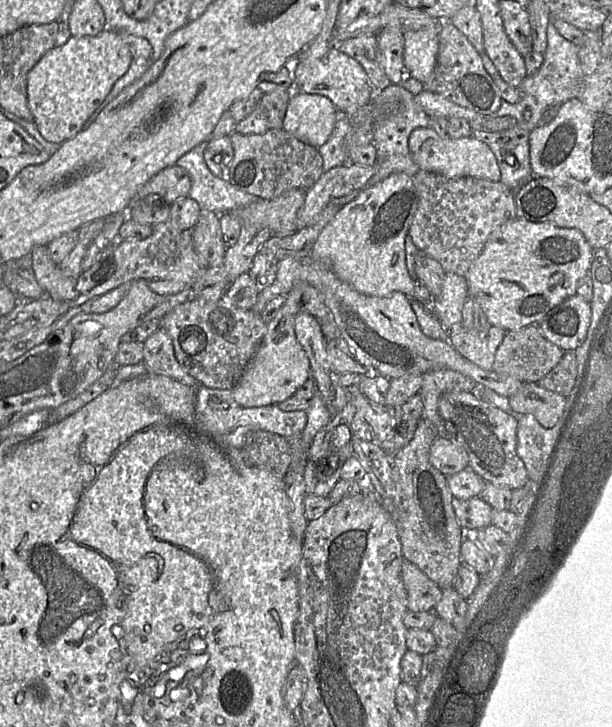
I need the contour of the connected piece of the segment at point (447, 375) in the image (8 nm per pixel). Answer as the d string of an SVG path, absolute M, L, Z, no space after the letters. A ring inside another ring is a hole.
M437 369L422 375L418 394L423 402L422 419L432 424L437 437L446 438L446 429L438 415L438 401L448 392L471 392L476 384L461 373L450 369Z

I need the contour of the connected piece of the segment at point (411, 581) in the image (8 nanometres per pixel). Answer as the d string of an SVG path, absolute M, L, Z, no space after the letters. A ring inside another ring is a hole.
M403 560L401 575L407 596L407 610L434 611L442 589L409 561Z

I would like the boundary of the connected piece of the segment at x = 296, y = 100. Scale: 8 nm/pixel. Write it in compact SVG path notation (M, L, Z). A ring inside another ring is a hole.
M293 91L290 93L282 129L318 148L329 140L339 116L338 109L328 98Z

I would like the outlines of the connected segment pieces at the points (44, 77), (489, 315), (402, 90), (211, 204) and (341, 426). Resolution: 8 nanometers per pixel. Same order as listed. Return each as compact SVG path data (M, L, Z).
M109 28L95 36L71 36L64 45L49 50L27 76L28 105L40 134L56 144L76 136L132 60L129 46Z
M514 218L492 234L464 276L468 297L477 303L490 325L505 332L537 325L550 310L577 294L580 281L589 275L593 252L594 249L578 229Z
M409 77L401 84L390 84L376 95L376 104L383 101L397 101L398 112L388 118L382 118L374 122L373 125L373 145L377 150L376 171L367 186L379 183L393 173L402 172L411 177L420 170L413 160L410 148L409 138L411 133L418 128L433 128L430 125L430 117L420 108L415 101L415 95L424 89L424 84L420 81Z
M203 141L175 163L189 172L192 186L188 196L197 201L202 210L216 213L234 212L262 199L244 192L222 177L214 175L204 160L204 151L207 146L208 141Z
M348 402L343 410L335 414L331 421L315 435L306 467L313 463L317 466L321 461L321 469L317 466L316 470L318 479L329 478L336 468L341 471L345 461L354 456L351 423L355 411L352 403Z

